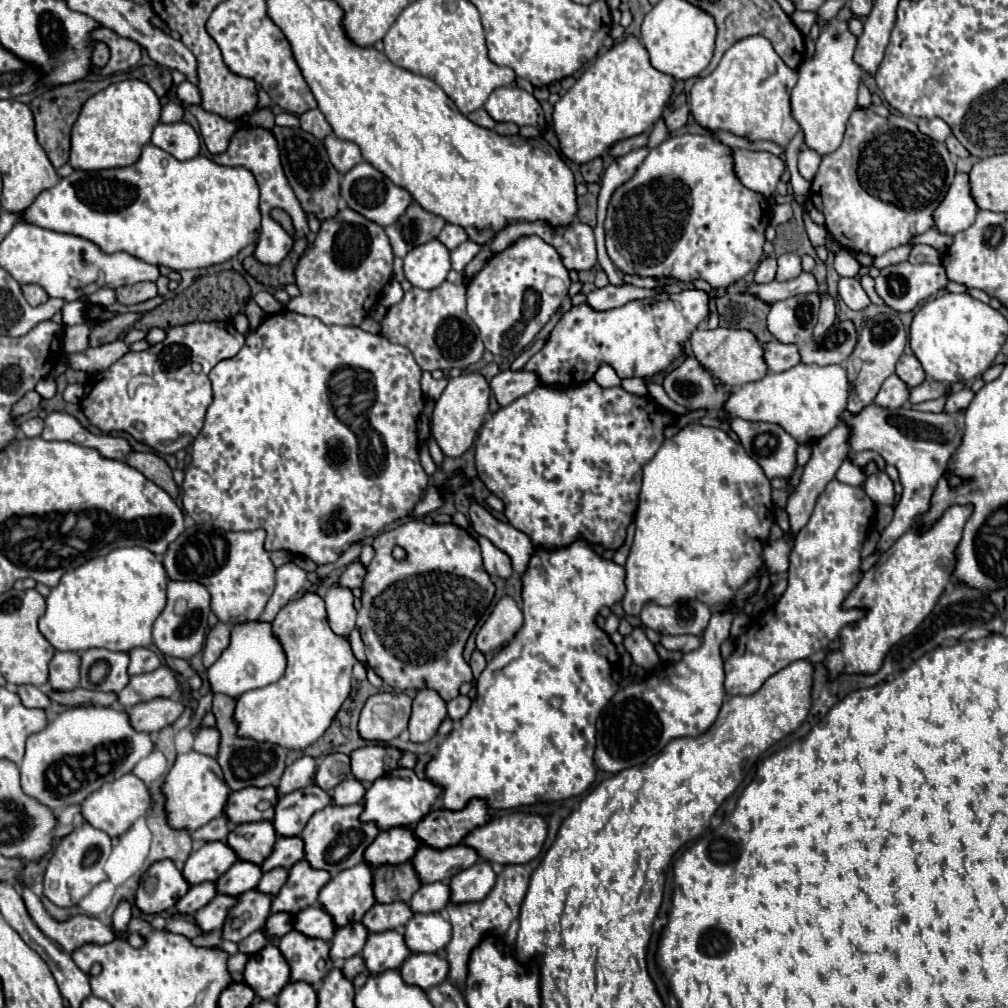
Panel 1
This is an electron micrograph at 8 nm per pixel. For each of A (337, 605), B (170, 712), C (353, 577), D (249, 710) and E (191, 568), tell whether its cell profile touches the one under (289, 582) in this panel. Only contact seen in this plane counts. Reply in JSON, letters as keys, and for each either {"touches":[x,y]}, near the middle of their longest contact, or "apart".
{"A":"apart","B":"apart","C":"apart","D":{"touches":[286,603]},"E":{"touches":[271,594]}}

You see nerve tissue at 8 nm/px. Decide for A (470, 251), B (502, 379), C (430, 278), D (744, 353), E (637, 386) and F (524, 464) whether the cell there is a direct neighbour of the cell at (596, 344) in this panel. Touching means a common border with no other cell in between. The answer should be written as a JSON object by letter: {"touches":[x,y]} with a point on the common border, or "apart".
{"A":"apart","B":{"touches":[533,373]},"C":"apart","D":{"touches":[691,334]},"E":{"touches":[634,376]},"F":{"touches":[566,387]}}

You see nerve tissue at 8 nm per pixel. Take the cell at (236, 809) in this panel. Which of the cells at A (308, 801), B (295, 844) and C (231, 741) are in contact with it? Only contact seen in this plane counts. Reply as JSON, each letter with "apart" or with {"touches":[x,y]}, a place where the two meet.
{"A":{"touches":[274,807]},"B":"apart","C":{"touches":[254,786]}}

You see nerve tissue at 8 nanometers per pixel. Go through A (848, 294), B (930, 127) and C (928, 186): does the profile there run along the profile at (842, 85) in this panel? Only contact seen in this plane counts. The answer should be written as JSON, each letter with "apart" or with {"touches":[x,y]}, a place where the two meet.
{"A":"apart","B":"apart","C":{"touches":[843,134]}}

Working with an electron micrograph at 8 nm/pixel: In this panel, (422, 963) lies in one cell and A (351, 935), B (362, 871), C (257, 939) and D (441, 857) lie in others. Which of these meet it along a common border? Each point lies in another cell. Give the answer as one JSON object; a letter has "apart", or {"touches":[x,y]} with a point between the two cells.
{"A":"apart","B":"apart","C":"apart","D":"apart"}

